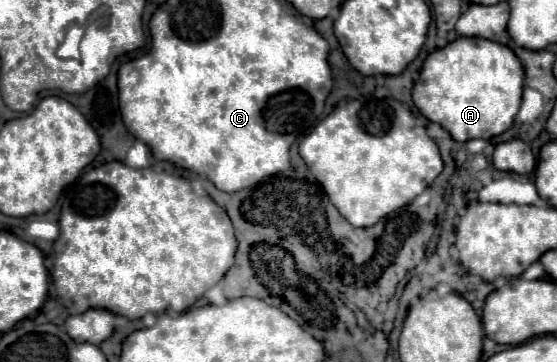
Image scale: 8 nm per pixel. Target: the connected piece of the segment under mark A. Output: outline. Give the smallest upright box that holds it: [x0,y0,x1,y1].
[412,37,524,143]

